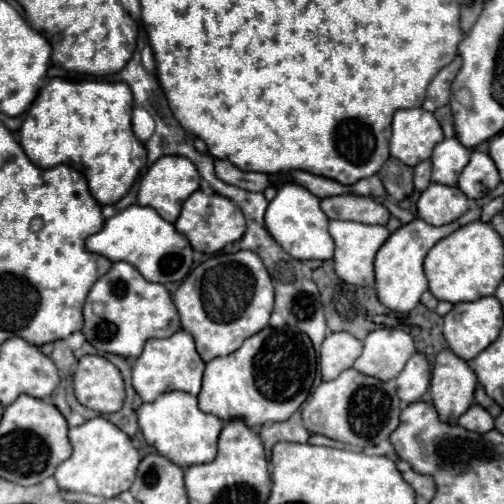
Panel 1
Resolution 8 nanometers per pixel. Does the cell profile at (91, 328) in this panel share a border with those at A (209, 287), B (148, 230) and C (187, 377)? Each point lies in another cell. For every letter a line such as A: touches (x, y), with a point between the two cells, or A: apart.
A: touches (177, 311)
B: touches (139, 271)
C: touches (154, 338)

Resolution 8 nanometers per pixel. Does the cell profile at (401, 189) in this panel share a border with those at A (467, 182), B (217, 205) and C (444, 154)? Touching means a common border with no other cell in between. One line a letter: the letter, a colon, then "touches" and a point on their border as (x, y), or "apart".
A: apart
B: apart
C: apart

